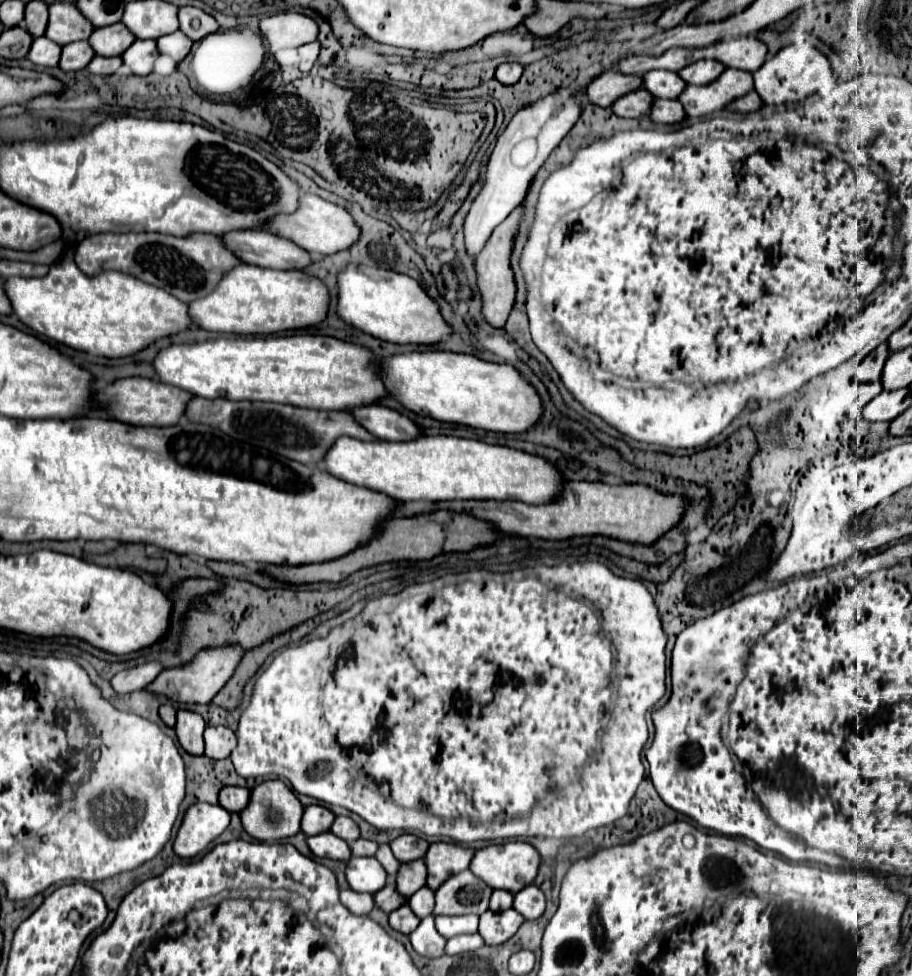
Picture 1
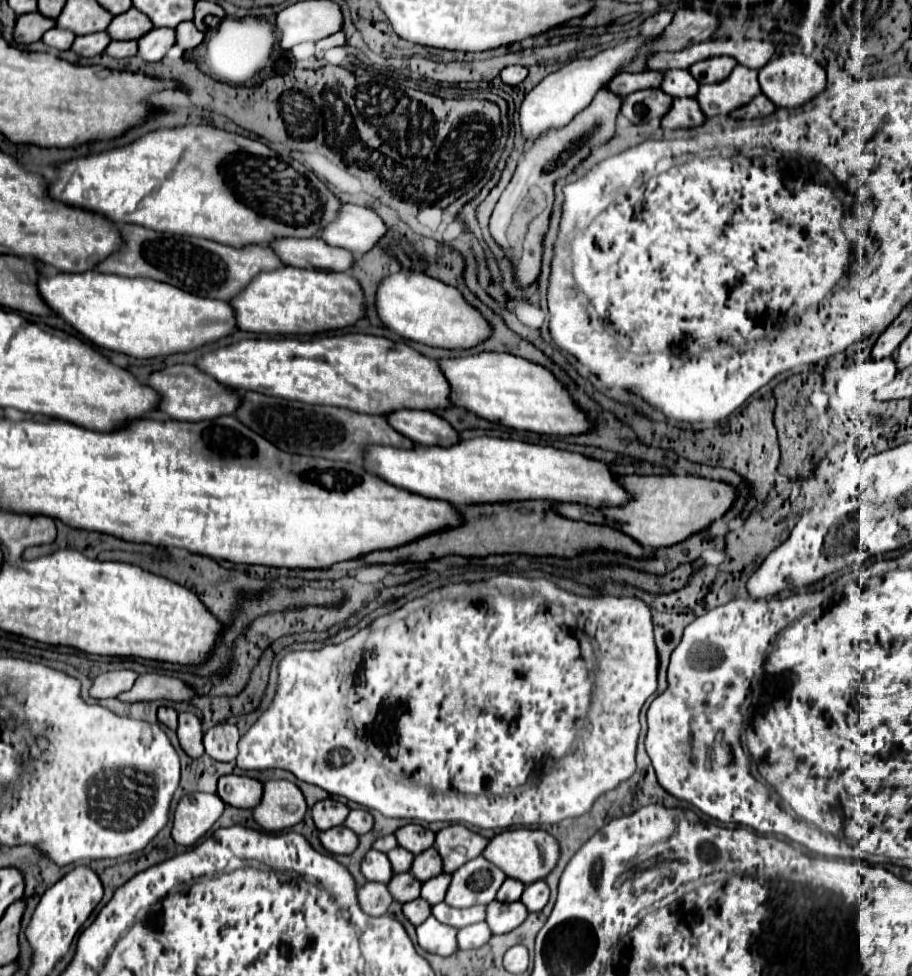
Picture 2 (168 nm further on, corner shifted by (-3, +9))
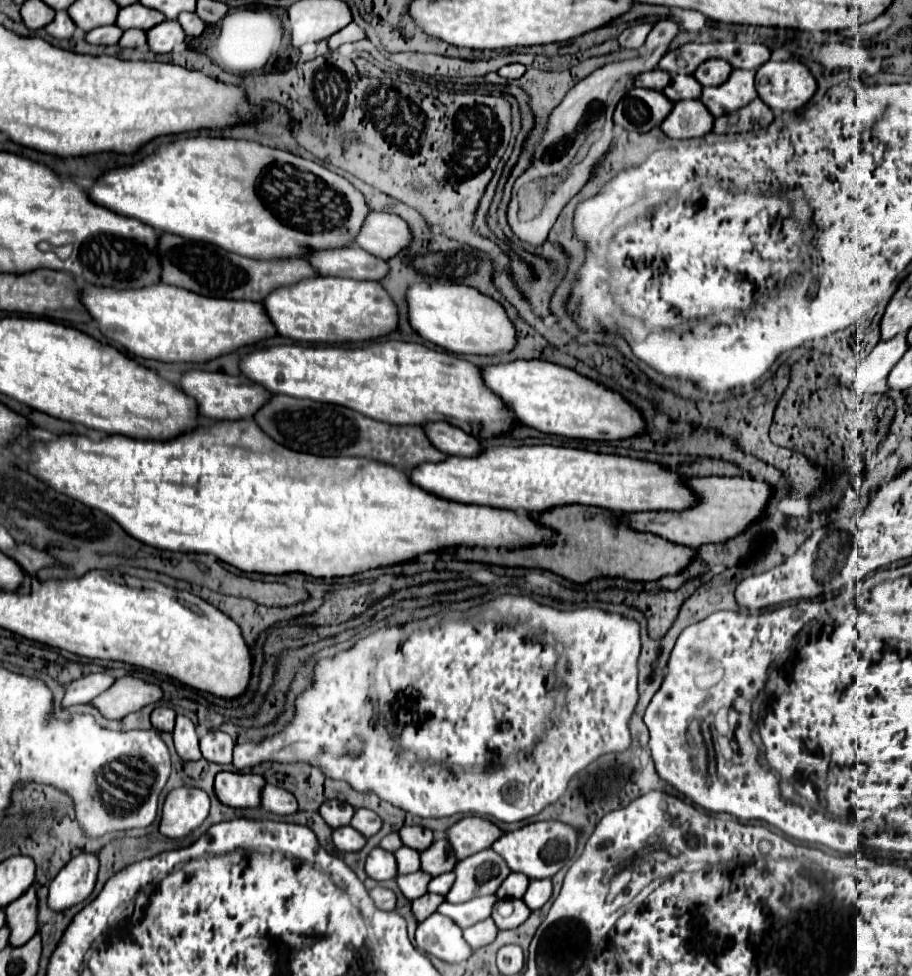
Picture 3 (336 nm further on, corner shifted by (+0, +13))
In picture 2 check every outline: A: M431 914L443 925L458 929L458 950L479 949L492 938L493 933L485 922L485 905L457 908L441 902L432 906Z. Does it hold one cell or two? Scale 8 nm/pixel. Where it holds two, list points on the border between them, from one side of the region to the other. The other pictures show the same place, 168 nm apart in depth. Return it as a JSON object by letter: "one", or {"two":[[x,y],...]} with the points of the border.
{"A":{"two":[[485,923],[473,922],[462,926],[458,930]]}}

